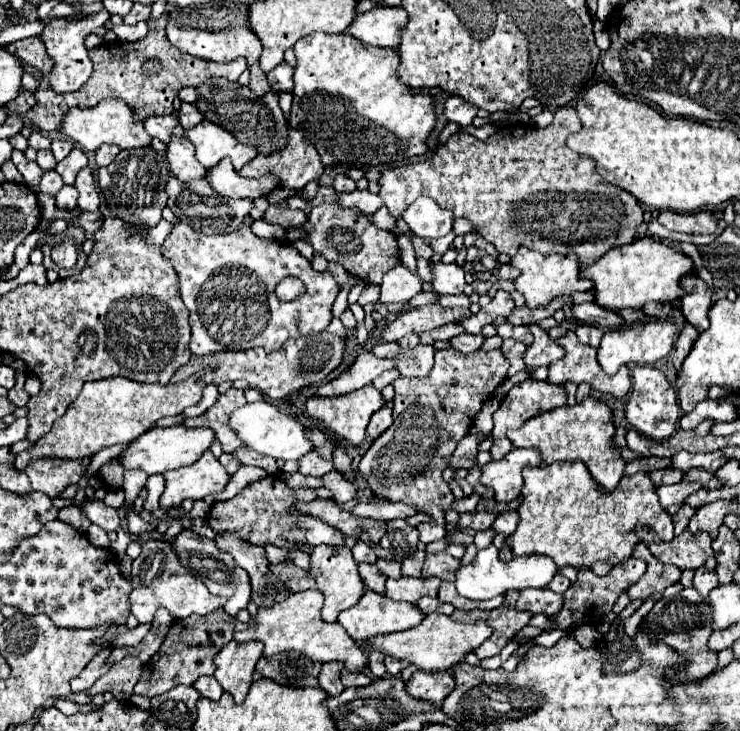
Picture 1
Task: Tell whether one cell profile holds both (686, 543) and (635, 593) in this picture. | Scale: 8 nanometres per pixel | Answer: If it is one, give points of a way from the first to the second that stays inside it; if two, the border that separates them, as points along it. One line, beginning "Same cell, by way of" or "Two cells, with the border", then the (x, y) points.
Two cells, with the border (639, 542), (645, 543), (645, 546), (660, 563), (676, 566), (682, 571)

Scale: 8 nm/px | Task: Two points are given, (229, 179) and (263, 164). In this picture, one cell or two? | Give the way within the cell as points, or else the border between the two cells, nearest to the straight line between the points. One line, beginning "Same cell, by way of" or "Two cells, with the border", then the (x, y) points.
Two cells, with the border (238, 172), (241, 176), (254, 179), (266, 175), (276, 176), (279, 179), (279, 188)

